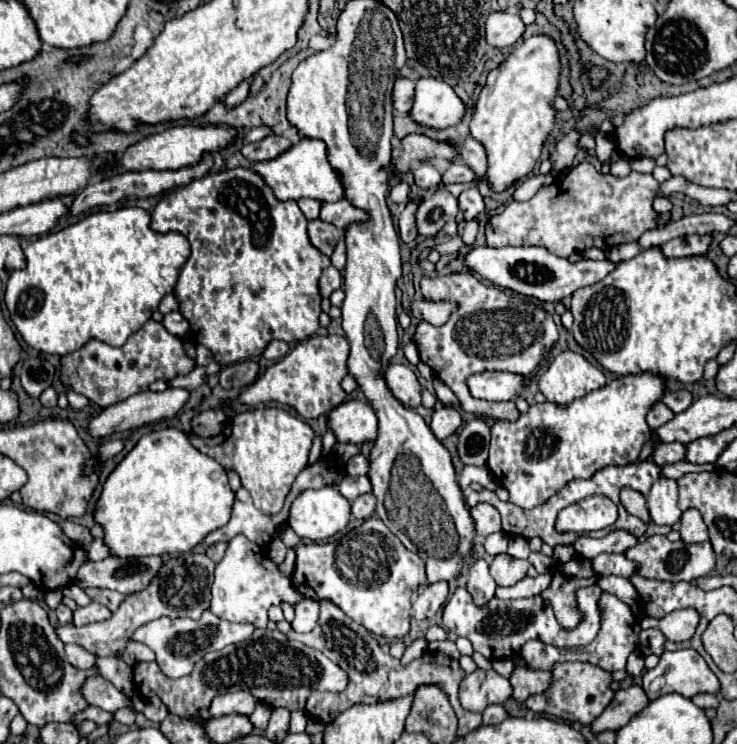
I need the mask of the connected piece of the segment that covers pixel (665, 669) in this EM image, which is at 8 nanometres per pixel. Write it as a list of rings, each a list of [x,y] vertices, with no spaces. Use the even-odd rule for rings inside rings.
[[[683,648],[675,652],[665,652],[659,658],[659,664],[653,670],[647,670],[643,676],[643,690],[647,692],[649,700],[655,700],[663,694],[677,692],[685,698],[693,698],[699,692],[709,692],[709,694],[719,694],[719,680],[707,666],[707,662],[693,650],[693,648]],[[657,676],[665,676],[667,684],[659,692],[651,692],[649,684]]]

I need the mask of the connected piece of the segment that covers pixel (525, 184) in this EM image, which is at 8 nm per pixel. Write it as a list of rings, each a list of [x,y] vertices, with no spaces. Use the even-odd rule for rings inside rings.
[[[533,176],[533,178],[527,178],[527,180],[523,180],[523,182],[519,182],[519,186],[515,188],[515,192],[513,192],[513,200],[529,200],[535,192],[537,192],[537,188],[539,186],[545,186],[545,184],[551,184],[553,182],[553,178],[551,176]]]

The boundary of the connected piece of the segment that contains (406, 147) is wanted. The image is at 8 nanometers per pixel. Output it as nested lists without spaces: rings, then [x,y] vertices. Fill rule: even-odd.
[[[407,134],[399,140],[399,146],[391,150],[391,176],[411,170],[413,162],[431,162],[431,160],[459,160],[459,150],[453,142],[433,140],[425,134]]]

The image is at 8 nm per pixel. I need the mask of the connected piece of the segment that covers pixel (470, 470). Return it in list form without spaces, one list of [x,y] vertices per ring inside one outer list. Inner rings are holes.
[[[465,466],[465,470],[459,476],[459,484],[465,490],[471,482],[479,482],[489,488],[489,484],[497,484],[493,472],[489,472],[487,466]]]

